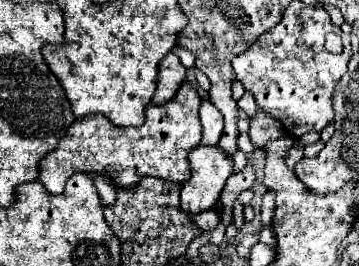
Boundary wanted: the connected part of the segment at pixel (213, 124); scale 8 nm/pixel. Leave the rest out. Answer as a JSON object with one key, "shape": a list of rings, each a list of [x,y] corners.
{"shape":[[[205,100],[201,102],[201,124],[203,124],[203,146],[217,146],[221,132],[223,132],[223,114],[219,110],[215,110],[215,106]]]}

